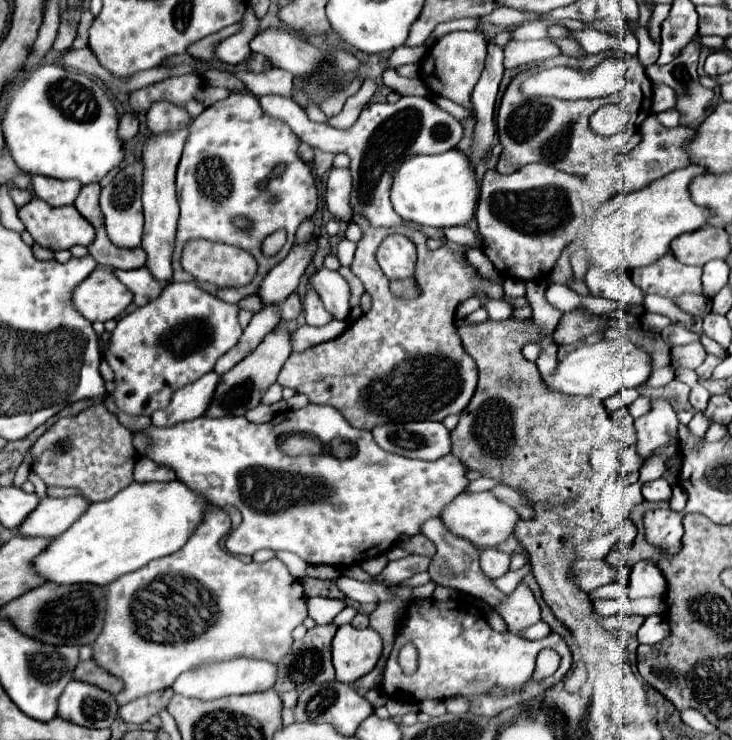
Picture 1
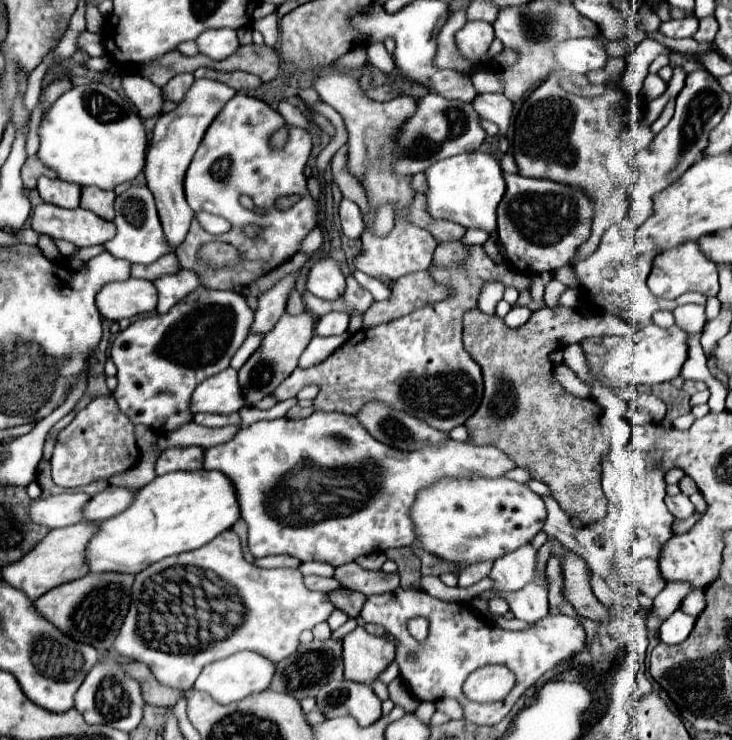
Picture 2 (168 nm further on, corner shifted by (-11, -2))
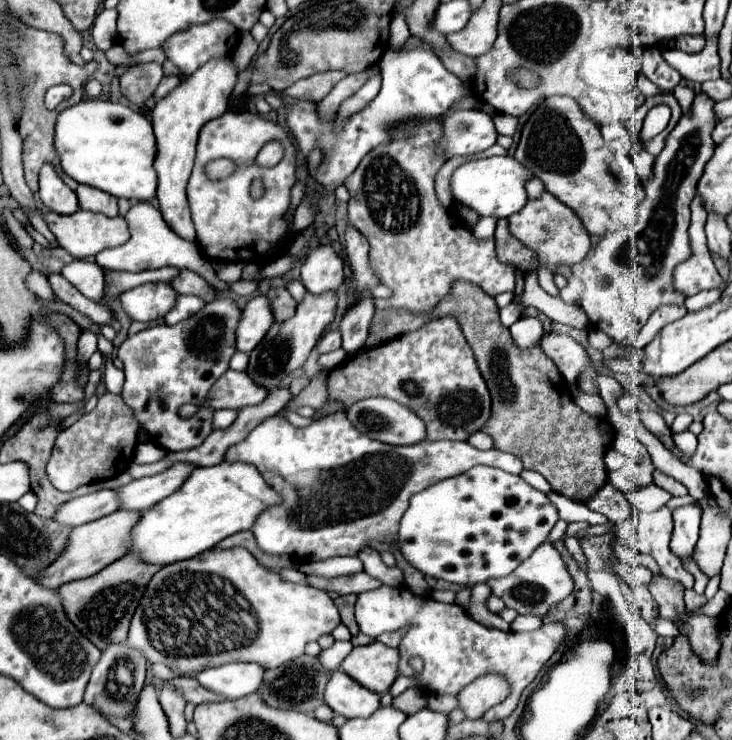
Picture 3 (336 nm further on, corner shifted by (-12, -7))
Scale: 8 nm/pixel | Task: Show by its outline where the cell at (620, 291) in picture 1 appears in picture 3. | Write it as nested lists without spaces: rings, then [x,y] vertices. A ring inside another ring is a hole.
[[[696,93],[690,111],[682,113],[666,137],[664,149],[654,159],[652,175],[642,183],[646,197],[636,207],[638,221],[634,225],[634,237],[604,235],[588,257],[576,265],[570,277],[570,285],[564,291],[570,303],[580,305],[590,323],[620,345],[630,347],[636,333],[660,305],[684,305],[684,295],[672,291],[672,271],[676,263],[682,263],[690,255],[690,201],[696,195],[702,169],[716,149],[712,141],[716,121],[714,101],[704,93]]]

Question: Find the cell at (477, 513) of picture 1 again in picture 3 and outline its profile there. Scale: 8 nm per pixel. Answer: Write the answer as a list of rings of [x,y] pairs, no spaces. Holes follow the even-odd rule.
[[[478,465],[462,475],[444,479],[442,483],[434,483],[432,487],[412,495],[410,507],[400,521],[398,543],[406,561],[422,575],[460,585],[474,585],[484,583],[490,577],[504,577],[512,573],[512,569],[516,569],[538,545],[546,541],[556,521],[558,511],[544,493],[530,487],[518,475],[510,475],[496,467]]]

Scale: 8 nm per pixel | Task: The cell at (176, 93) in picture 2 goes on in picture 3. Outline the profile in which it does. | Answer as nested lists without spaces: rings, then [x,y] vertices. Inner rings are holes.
[[[162,77],[162,81],[160,81],[160,85],[158,85],[158,89],[156,89],[156,93],[154,93],[154,99],[156,101],[160,101],[160,99],[164,99],[170,91],[174,91],[176,87],[180,85],[180,77]]]

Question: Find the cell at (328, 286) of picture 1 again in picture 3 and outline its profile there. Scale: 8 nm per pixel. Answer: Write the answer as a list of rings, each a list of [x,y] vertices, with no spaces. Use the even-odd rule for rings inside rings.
[[[330,245],[310,249],[302,263],[302,283],[314,295],[336,291],[344,283],[344,265],[340,255]]]

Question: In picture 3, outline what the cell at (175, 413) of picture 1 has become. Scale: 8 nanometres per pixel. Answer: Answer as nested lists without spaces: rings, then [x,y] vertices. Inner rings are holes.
[[[228,369],[210,389],[206,405],[212,409],[242,409],[264,401],[266,391],[260,391],[244,373]]]

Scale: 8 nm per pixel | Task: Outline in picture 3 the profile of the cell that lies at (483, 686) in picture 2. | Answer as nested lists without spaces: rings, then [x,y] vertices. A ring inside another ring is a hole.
[[[488,673],[472,683],[468,683],[458,693],[458,709],[466,715],[466,719],[480,719],[484,711],[502,703],[508,697],[510,683],[506,677]]]

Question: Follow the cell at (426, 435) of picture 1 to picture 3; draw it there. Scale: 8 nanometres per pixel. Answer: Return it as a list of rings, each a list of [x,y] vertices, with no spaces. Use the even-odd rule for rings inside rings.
[[[364,399],[364,401],[358,401],[346,411],[346,415],[360,433],[364,433],[370,439],[376,439],[380,443],[414,445],[414,443],[420,443],[420,441],[426,439],[424,421],[414,411],[410,411],[408,407],[404,407],[396,401],[390,401],[390,399]]]

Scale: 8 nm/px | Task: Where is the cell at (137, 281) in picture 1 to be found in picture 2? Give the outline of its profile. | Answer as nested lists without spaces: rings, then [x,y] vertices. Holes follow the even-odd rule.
[[[179,270],[179,274],[163,276],[153,282],[159,290],[157,312],[165,314],[175,302],[181,302],[187,294],[201,286],[201,278],[193,274],[193,270]]]

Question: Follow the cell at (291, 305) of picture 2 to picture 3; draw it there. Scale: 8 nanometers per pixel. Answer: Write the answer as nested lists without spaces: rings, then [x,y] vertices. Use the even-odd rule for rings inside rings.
[[[276,287],[274,293],[268,293],[268,299],[272,303],[272,311],[274,311],[274,319],[276,321],[286,321],[296,313],[296,301],[294,297],[288,293],[286,287]]]

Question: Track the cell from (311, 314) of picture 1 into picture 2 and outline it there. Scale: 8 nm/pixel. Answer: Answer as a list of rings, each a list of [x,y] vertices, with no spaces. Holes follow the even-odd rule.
[[[329,312],[325,316],[319,318],[315,332],[319,336],[335,336],[335,334],[343,334],[347,332],[349,326],[349,316],[343,312]]]

